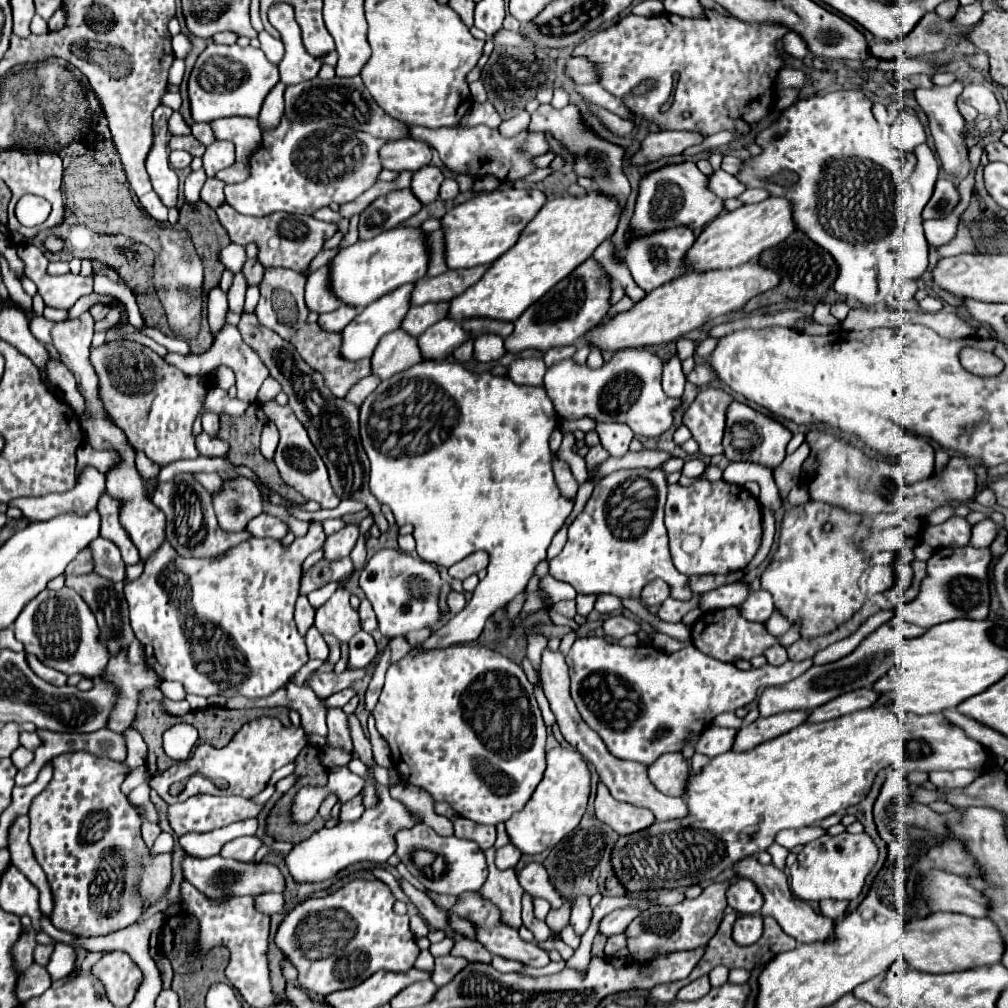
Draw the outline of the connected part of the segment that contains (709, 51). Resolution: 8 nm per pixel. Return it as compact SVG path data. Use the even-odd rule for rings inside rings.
M706 9L702 19L682 19L668 13L638 17L630 13L582 41L572 55L586 55L598 63L600 85L622 97L634 115L656 121L656 111L672 111L672 119L658 123L662 129L688 129L706 135L732 129L744 135L754 131L774 105L774 79L784 65L778 41L786 33L788 29L782 25L744 23L714 9ZM673 75L680 75L676 87ZM644 79L656 81L656 95L654 91L640 97L630 95L632 87ZM666 89L674 89L674 101L662 109ZM684 111L692 113L690 119L682 117Z

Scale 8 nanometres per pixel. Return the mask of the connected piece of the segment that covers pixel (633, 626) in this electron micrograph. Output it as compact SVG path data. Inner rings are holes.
M616 615L616 617L608 617L604 621L604 633L612 639L622 639L624 635L630 635L630 633L636 633L640 629L640 625L624 615Z

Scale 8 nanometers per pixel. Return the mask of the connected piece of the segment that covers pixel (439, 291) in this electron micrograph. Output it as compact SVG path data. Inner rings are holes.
M470 267L470 269L456 269L446 271L436 277L422 277L414 283L414 291L410 297L410 305L424 305L424 303L440 303L450 301L452 297L460 295L476 283L484 275L486 267Z

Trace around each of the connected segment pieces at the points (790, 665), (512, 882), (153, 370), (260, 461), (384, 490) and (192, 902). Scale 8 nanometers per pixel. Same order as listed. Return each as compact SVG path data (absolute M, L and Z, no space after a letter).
M594 635L578 637L566 655L566 663L570 667L572 679L570 693L584 723L602 737L614 757L650 765L654 759L658 759L658 755L666 751L680 751L688 733L704 731L718 713L736 711L738 707L748 705L760 687L780 685L802 675L802 671L812 665L812 659L786 661L784 665L764 665L760 669L742 671L734 663L724 663L700 653L694 645L688 645L676 653L666 653L652 645L644 645L642 655L642 647L622 647L618 643L606 641L606 637Z
M486 849L484 851L486 863L488 863L488 879L482 885L480 893L482 897L490 899L500 911L502 911L502 921L508 923L510 927L520 927L522 919L520 919L520 897L524 893L524 889L518 883L516 871L510 869L498 869L494 865L494 849Z
M130 341L106 343L92 349L90 357L100 377L106 411L114 423L126 431L134 449L146 451L160 467L178 459L196 459L200 455L194 443L192 423L208 393L206 375L186 375L164 363L150 347Z
M252 403L242 417L230 417L230 415L222 415L220 417L220 437L224 441L230 443L230 461L236 463L236 465L248 465L254 473L258 473L258 477L276 493L280 493L282 497L286 499L292 499L292 501L304 501L302 495L298 495L290 485L286 485L282 479L280 479L280 473L274 465L272 459L266 459L262 453L260 453L260 433L262 433L262 427L268 423L268 417L266 413L262 411L262 405L260 403Z
M422 361L416 363L414 367L392 375L390 379L384 379L376 391L372 391L366 401L360 407L360 437L364 451L370 459L370 491L376 495L376 499L384 505L388 505L396 517L396 523L412 523L414 525L414 539L416 539L416 553L437 566L449 568L453 564L461 561L472 551L484 549L490 555L490 565L488 565L488 577L486 581L478 583L478 591L474 591L474 599L468 601L468 605L456 613L442 629L434 631L424 643L424 651L432 649L444 649L451 645L472 643L478 639L486 619L498 611L502 605L508 605L518 593L524 591L528 579L534 573L534 567L538 561L546 559L546 549L554 537L554 533L562 527L566 517L572 513L572 501L564 499L556 487L554 481L554 471L552 471L552 451L548 445L550 433L556 429L558 415L554 411L554 405L546 391L542 387L530 387L530 385L516 385L510 377L496 377L492 373L472 373L466 367L458 363L440 363L440 361Z
M188 881L182 883L182 897L184 897L182 909L200 921L202 951L208 951L214 945L226 945L232 951L230 963L226 967L226 977L232 983L232 987L240 991L244 1001L252 1007L268 1007L276 1003L276 997L270 989L268 963L266 963L270 917L254 909L252 897L226 897L218 901L218 899L210 899L202 895Z

